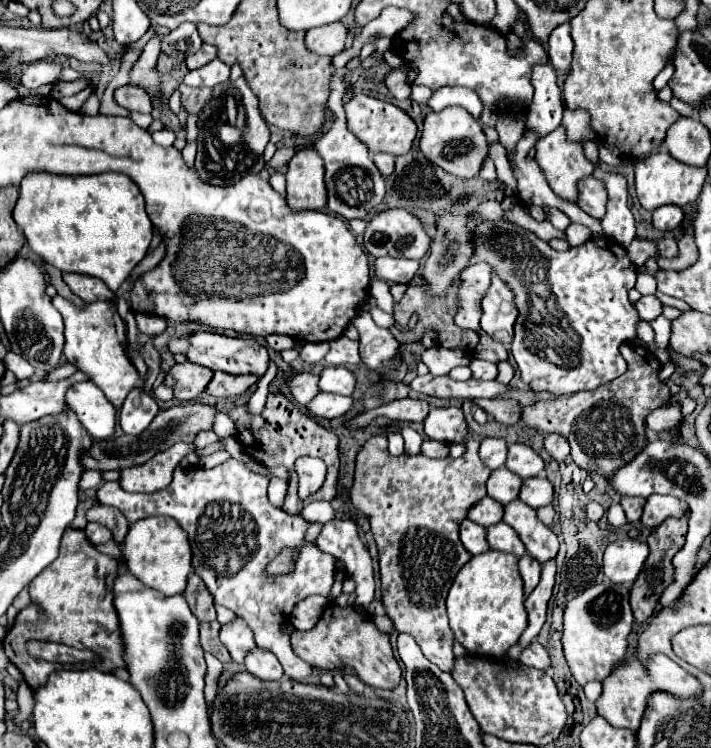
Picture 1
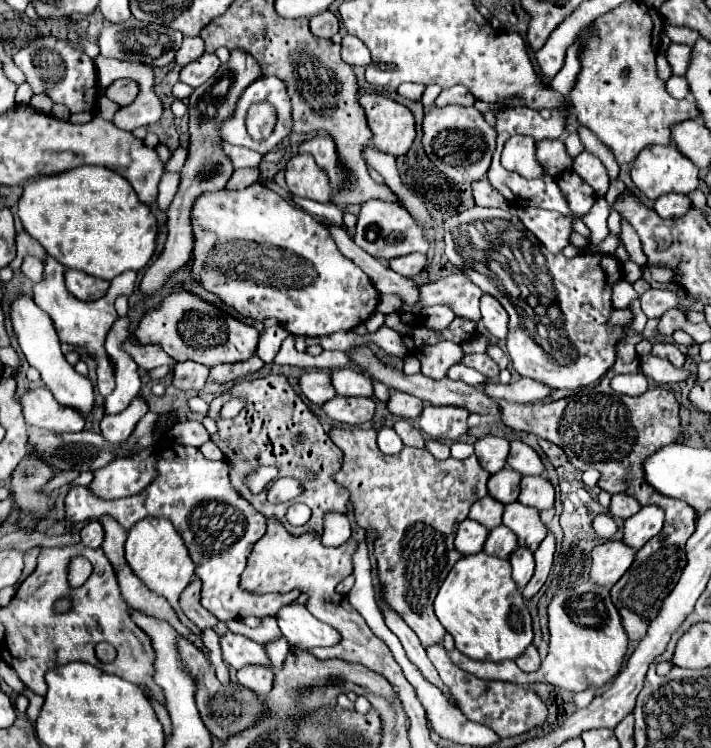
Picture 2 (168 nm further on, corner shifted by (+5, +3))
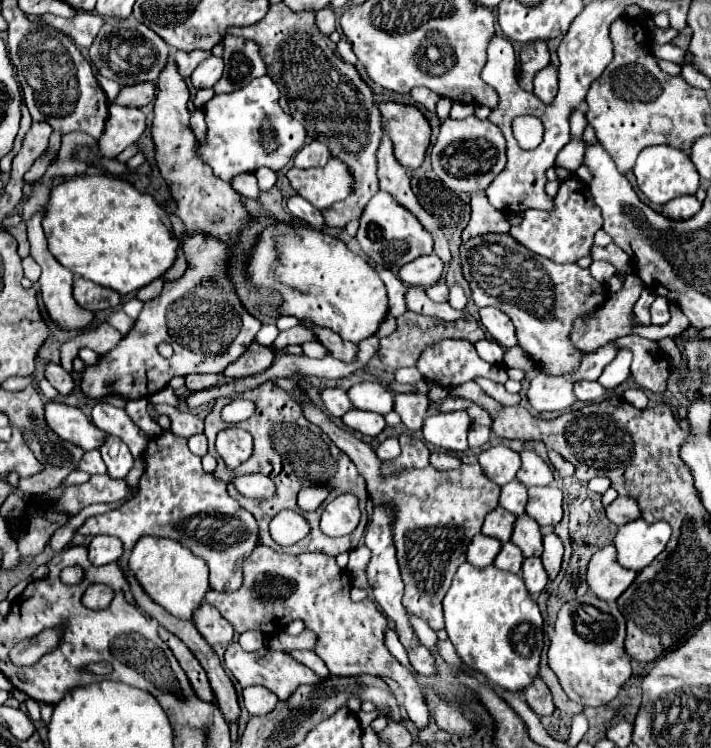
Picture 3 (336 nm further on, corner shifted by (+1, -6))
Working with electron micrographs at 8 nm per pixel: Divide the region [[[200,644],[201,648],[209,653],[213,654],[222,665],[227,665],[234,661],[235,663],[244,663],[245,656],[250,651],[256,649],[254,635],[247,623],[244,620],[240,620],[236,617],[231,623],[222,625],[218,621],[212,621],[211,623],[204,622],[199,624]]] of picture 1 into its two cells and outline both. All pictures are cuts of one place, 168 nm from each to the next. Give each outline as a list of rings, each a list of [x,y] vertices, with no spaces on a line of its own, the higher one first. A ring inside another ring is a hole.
[[[236,617],[231,623],[221,626],[220,641],[235,663],[244,663],[245,656],[256,649],[251,629],[239,617]]]
[[[212,621],[211,623],[204,622],[199,624],[200,644],[201,648],[209,653],[213,654],[222,665],[231,663],[230,653],[222,645],[220,641],[220,629],[221,624],[218,621]]]

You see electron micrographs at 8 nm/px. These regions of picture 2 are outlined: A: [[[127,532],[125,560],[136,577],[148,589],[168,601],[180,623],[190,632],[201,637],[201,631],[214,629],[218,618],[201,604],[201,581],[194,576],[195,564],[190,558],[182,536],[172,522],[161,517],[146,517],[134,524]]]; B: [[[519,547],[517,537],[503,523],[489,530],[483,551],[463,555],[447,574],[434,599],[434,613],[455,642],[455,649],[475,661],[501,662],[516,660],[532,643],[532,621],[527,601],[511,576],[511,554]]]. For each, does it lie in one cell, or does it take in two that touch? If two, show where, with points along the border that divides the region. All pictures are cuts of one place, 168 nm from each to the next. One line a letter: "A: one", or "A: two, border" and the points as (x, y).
A: two, border (194, 576), (179, 594), (178, 603), (183, 613), (200, 631)
B: two, border (483, 550), (485, 553), (508, 559)

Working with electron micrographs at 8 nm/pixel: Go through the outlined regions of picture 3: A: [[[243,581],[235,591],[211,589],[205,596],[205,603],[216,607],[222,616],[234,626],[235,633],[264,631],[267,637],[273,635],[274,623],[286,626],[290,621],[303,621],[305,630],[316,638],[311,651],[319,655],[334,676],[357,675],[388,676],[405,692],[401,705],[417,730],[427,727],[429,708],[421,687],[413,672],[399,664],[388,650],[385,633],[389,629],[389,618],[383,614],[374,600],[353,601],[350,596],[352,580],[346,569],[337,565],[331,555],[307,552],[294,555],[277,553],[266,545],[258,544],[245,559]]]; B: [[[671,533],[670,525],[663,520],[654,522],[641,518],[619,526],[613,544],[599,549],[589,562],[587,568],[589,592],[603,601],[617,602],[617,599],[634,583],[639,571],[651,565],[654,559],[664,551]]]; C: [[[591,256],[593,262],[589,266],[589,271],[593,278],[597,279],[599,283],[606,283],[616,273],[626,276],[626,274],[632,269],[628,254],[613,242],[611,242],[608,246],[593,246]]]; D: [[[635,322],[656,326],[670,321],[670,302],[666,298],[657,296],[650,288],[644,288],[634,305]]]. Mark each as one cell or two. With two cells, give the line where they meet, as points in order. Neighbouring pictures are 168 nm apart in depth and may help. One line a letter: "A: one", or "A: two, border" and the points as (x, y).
A: one
B: two, border (613, 543), (617, 560), (626, 568), (637, 573)
C: two, border (593, 262), (596, 260), (607, 260), (616, 272)
D: two, border (656, 295), (649, 308), (651, 323)

